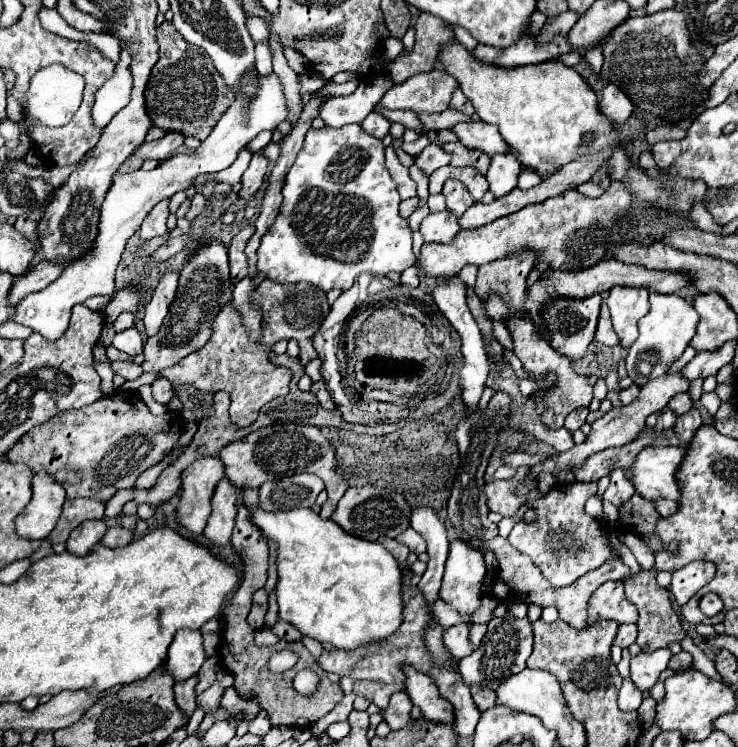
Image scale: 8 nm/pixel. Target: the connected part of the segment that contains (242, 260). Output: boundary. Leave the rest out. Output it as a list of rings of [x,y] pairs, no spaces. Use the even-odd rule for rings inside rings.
[[[247,224],[231,240],[231,246],[229,246],[229,268],[231,268],[231,282],[233,284],[247,276],[247,256],[243,254],[243,250],[245,250],[247,240],[253,236],[253,232],[255,232],[253,224]]]

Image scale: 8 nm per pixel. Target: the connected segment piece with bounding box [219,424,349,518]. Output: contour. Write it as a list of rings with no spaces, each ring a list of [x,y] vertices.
[[[281,424],[281,426],[267,426],[261,430],[251,432],[239,442],[231,442],[227,448],[219,452],[225,464],[225,476],[233,486],[251,486],[259,488],[265,480],[281,480],[285,476],[293,476],[299,472],[309,472],[319,476],[325,482],[325,490],[329,500],[321,506],[319,516],[329,518],[331,510],[335,510],[339,498],[349,488],[347,480],[341,472],[337,472],[337,458],[331,442],[325,438],[321,428],[315,426],[299,426],[299,424]]]

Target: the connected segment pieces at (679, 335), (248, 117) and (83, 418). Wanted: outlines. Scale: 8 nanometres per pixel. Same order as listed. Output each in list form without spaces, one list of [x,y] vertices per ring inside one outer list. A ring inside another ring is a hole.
[[[649,294],[649,304],[651,308],[647,316],[639,322],[639,338],[629,348],[629,354],[625,358],[627,372],[639,386],[663,376],[667,368],[677,358],[681,358],[691,338],[695,336],[695,328],[699,324],[699,314],[693,308],[693,304],[677,294]]]
[[[275,72],[267,76],[259,76],[259,90],[253,96],[237,94],[235,102],[227,108],[227,112],[217,122],[215,130],[201,142],[201,146],[187,154],[173,154],[171,158],[163,160],[155,170],[135,170],[121,174],[117,172],[113,178],[113,184],[105,196],[105,202],[101,206],[101,220],[99,220],[99,236],[95,240],[95,248],[83,256],[81,260],[75,260],[71,266],[63,270],[63,274],[51,282],[45,290],[29,294],[25,300],[21,300],[15,306],[13,320],[33,328],[35,332],[43,334],[47,340],[57,340],[69,324],[71,308],[89,296],[105,294],[112,300],[115,294],[115,268],[119,264],[121,252],[125,248],[127,238],[133,236],[135,230],[139,230],[143,218],[147,212],[161,202],[163,198],[171,198],[179,190],[187,190],[195,178],[199,176],[211,176],[225,168],[229,168],[239,150],[251,142],[261,130],[275,130],[279,122],[287,120],[289,108],[287,98],[283,94],[283,84]]]
[[[115,392],[111,396],[99,398],[91,406],[83,406],[83,410],[67,410],[59,416],[55,416],[51,422],[35,428],[31,436],[27,434],[23,442],[15,444],[7,458],[9,462],[23,462],[33,472],[47,472],[53,474],[55,482],[59,482],[67,498],[99,498],[101,502],[107,502],[117,490],[133,488],[139,474],[151,466],[155,466],[159,460],[165,458],[165,454],[177,446],[179,434],[183,432],[183,418],[177,412],[165,412],[161,416],[155,416],[147,410],[147,406],[141,402],[137,392]]]

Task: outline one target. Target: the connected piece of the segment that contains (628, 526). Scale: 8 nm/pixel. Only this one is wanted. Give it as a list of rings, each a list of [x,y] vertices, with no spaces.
[[[633,494],[623,506],[619,506],[617,522],[621,524],[621,530],[633,532],[655,554],[657,550],[663,548],[661,538],[655,532],[659,518],[661,516],[655,510],[653,502],[647,502],[645,498],[639,498],[639,494]]]

